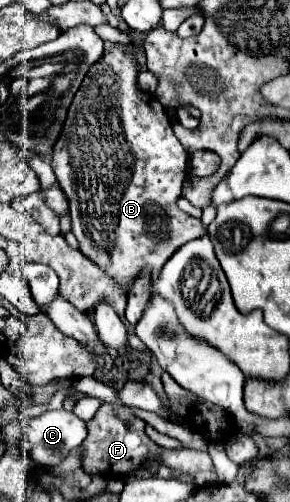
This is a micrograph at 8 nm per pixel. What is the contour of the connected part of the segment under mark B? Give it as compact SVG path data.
M120 45L106 51L76 91L52 153L52 169L60 189L68 197L72 233L78 239L78 249L114 279L126 295L142 269L150 271L152 283L160 275L164 263L184 243L206 233L200 219L186 215L176 205L182 195L182 183L188 175L188 153L176 139L164 107L148 101L138 89L136 77L138 63L132 53L124 51Z

